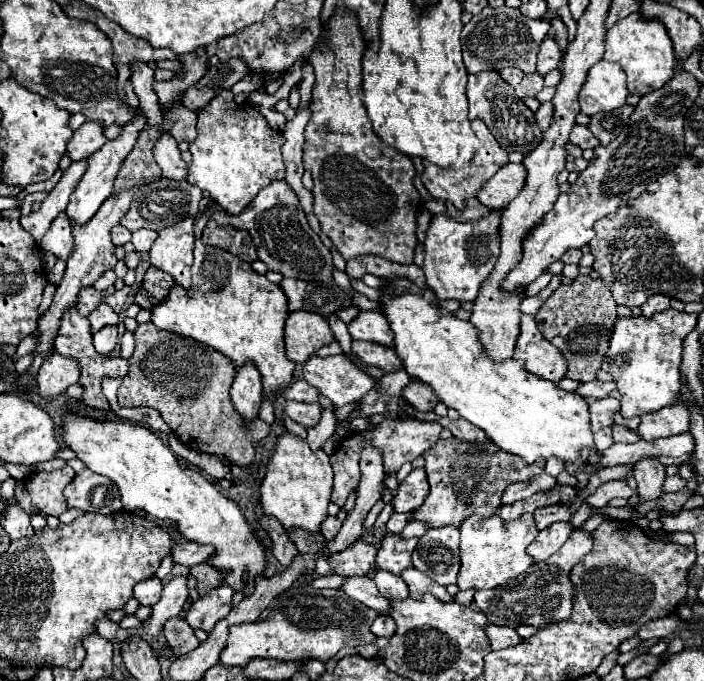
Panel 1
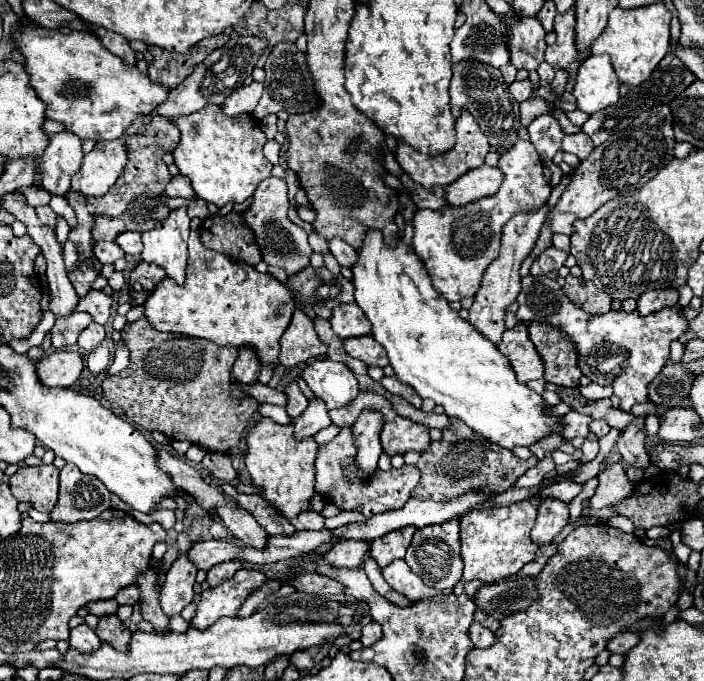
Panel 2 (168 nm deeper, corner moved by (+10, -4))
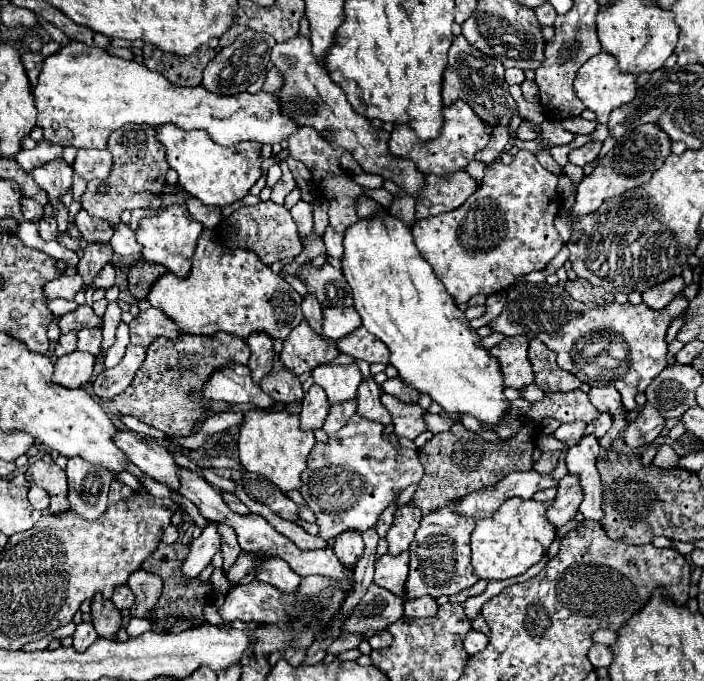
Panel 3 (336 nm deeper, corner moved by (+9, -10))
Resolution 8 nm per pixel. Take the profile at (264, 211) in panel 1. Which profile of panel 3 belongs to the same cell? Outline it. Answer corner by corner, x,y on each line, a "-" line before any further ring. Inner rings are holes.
282,161
280,167
282,167
282,177
280,177
280,181
272,187
272,201
278,203
278,205
282,205
282,203
284,203
284,197
286,197
286,195
296,187
294,177
292,177
288,165

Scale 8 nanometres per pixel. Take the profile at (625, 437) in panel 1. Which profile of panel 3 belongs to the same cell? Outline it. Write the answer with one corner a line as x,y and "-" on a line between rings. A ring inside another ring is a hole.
602,413
598,419
594,419
594,421
590,423
588,431
590,431
592,435
596,435
598,439
602,439
610,427
612,427
612,417
610,417
610,413

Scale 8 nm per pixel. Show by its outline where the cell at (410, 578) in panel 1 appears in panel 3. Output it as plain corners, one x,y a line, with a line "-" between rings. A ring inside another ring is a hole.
386,553
376,561
376,571
374,571
376,585
388,589
398,597
404,597
406,579
408,579
408,553
402,553
398,557

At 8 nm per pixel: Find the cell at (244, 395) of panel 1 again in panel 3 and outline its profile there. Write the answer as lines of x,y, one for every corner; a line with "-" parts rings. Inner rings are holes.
250,335
250,339
246,339
246,343
252,351
250,361
248,361
252,381
260,383
262,377
266,377
272,371
272,361
274,361
272,339
268,335

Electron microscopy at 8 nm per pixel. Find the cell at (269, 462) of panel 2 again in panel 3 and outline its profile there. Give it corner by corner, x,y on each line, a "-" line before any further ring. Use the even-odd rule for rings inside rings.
248,411
240,427
238,455
240,463
248,473
258,473
272,481
282,493
302,487
302,473
308,467
308,455
316,445
312,431
300,431
298,415
288,415
286,411

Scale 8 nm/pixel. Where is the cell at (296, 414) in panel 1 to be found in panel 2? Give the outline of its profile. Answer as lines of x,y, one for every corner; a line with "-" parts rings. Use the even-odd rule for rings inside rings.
295,381
285,385
285,395
287,395
287,413
291,419
295,419
297,415
301,415
301,411
305,411
305,405
309,401
305,399
305,395
301,393
301,389
297,387

